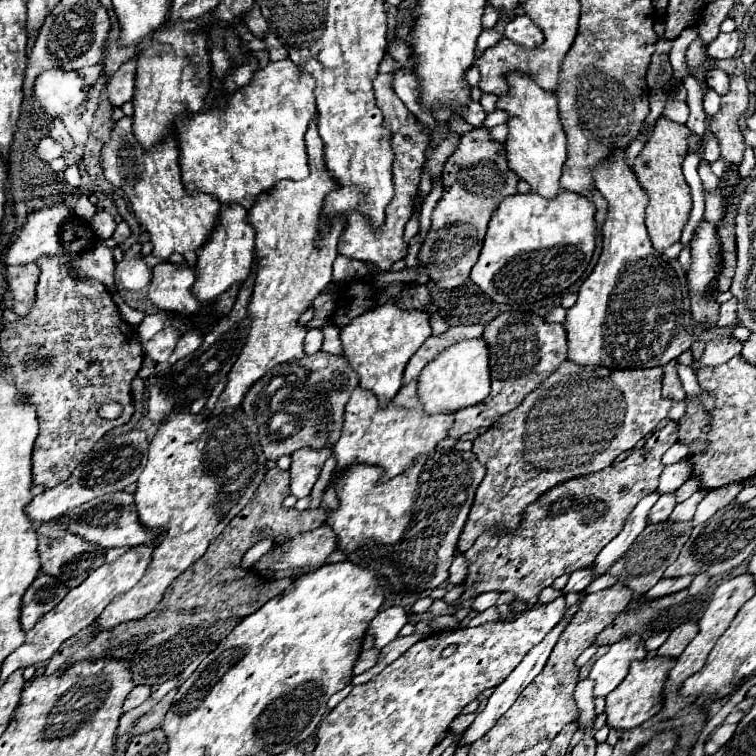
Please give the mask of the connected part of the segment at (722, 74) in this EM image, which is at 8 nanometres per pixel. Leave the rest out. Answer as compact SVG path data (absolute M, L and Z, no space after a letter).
M715 68L707 74L707 86L713 88L717 94L727 94L729 92L729 82L731 82L731 78L725 70Z

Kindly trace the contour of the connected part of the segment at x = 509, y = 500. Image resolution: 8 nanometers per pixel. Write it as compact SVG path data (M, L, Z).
M565 360L537 390L533 390L515 410L501 416L483 436L473 440L473 452L487 466L487 474L477 488L475 502L471 506L467 524L461 532L457 552L463 554L473 546L479 534L495 524L507 532L515 530L521 522L525 508L535 502L549 488L607 468L613 460L627 450L633 450L641 438L651 434L661 422L665 422L671 408L671 400L661 396L663 368L645 370L613 370L605 366L577 366Z

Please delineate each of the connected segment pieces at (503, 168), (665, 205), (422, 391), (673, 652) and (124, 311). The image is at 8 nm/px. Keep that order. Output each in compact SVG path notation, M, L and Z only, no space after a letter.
M475 128L459 138L455 152L445 162L445 192L433 212L431 228L419 252L419 262L427 268L429 278L437 286L457 288L467 282L469 272L481 254L487 224L499 202L517 194L517 182L517 174L507 166L505 146L493 142L485 128Z
M659 118L651 140L641 150L641 154L635 162L635 168L633 168L641 188L649 196L647 230L649 230L653 248L659 250L659 252L681 240L681 232L683 232L683 228L689 220L691 208L693 208L691 190L689 190L689 184L687 184L687 180L683 176L683 170L681 170L685 154L689 150L687 140L691 136L693 136L693 132L687 126L679 126L679 124L675 124L667 118Z
M483 338L455 342L433 358L419 376L419 398L427 412L457 412L465 406L481 404L491 392L489 348Z
M687 622L687 624L683 624L683 626L675 628L675 630L671 632L669 640L667 640L657 652L659 652L661 656L677 658L677 656L683 654L685 646L689 644L691 638L695 638L695 634L697 634L697 624L695 624L695 622Z
M117 292L113 295L113 300L115 304L117 305L120 315L130 325L138 325L141 323L143 318L145 317L145 314L143 312L140 312L138 310L135 310L124 302L124 300L117 294Z

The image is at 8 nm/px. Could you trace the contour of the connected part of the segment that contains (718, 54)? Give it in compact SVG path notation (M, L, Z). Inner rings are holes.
M731 32L731 34L719 34L709 46L707 46L707 54L711 58L733 58L739 50L739 34Z

